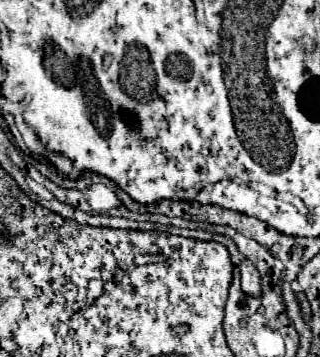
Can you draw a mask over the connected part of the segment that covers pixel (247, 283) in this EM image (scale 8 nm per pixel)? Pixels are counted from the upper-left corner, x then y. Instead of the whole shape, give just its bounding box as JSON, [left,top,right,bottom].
[239,261,261,295]

